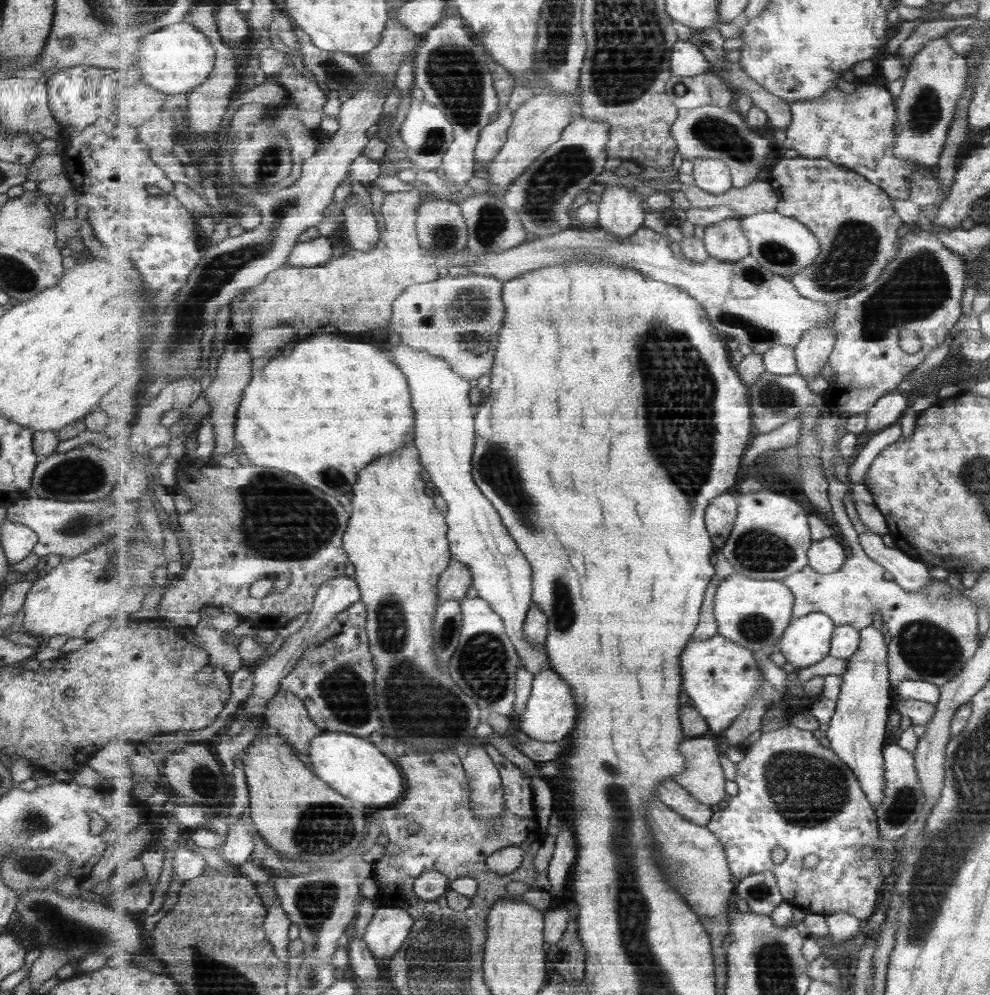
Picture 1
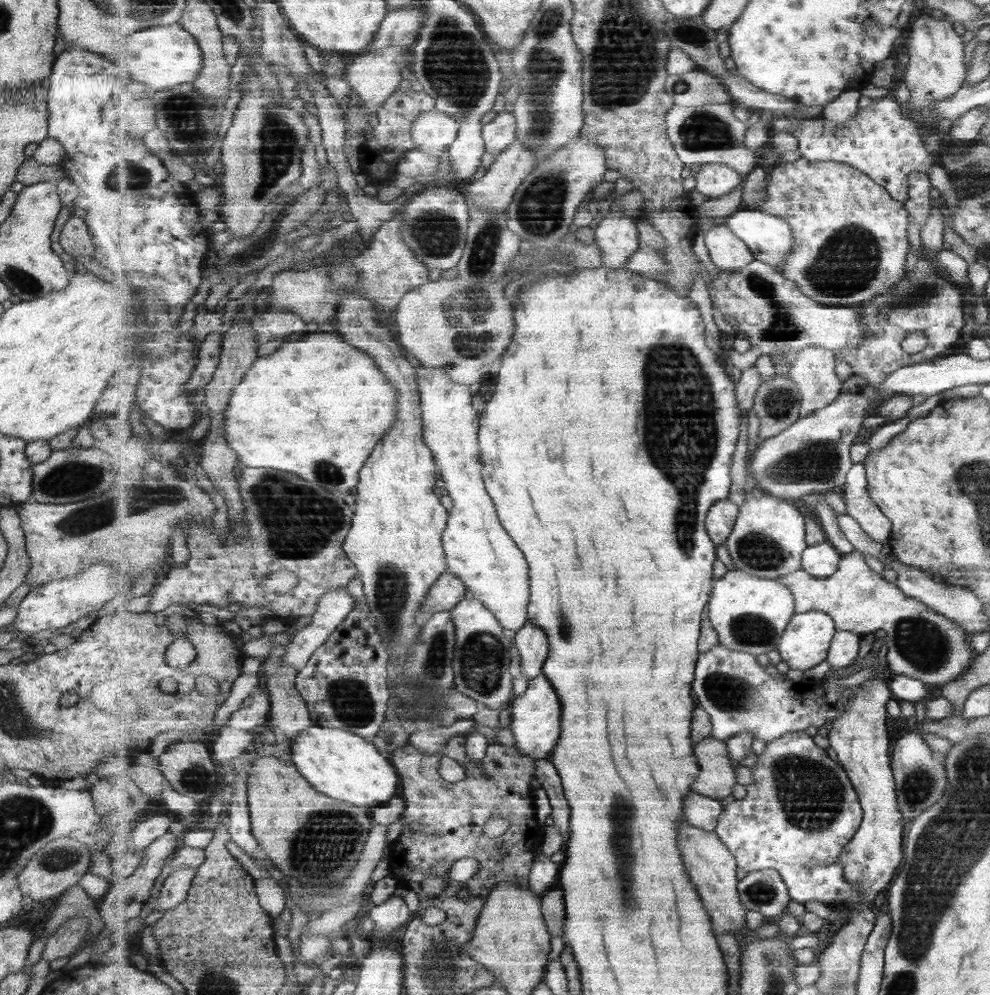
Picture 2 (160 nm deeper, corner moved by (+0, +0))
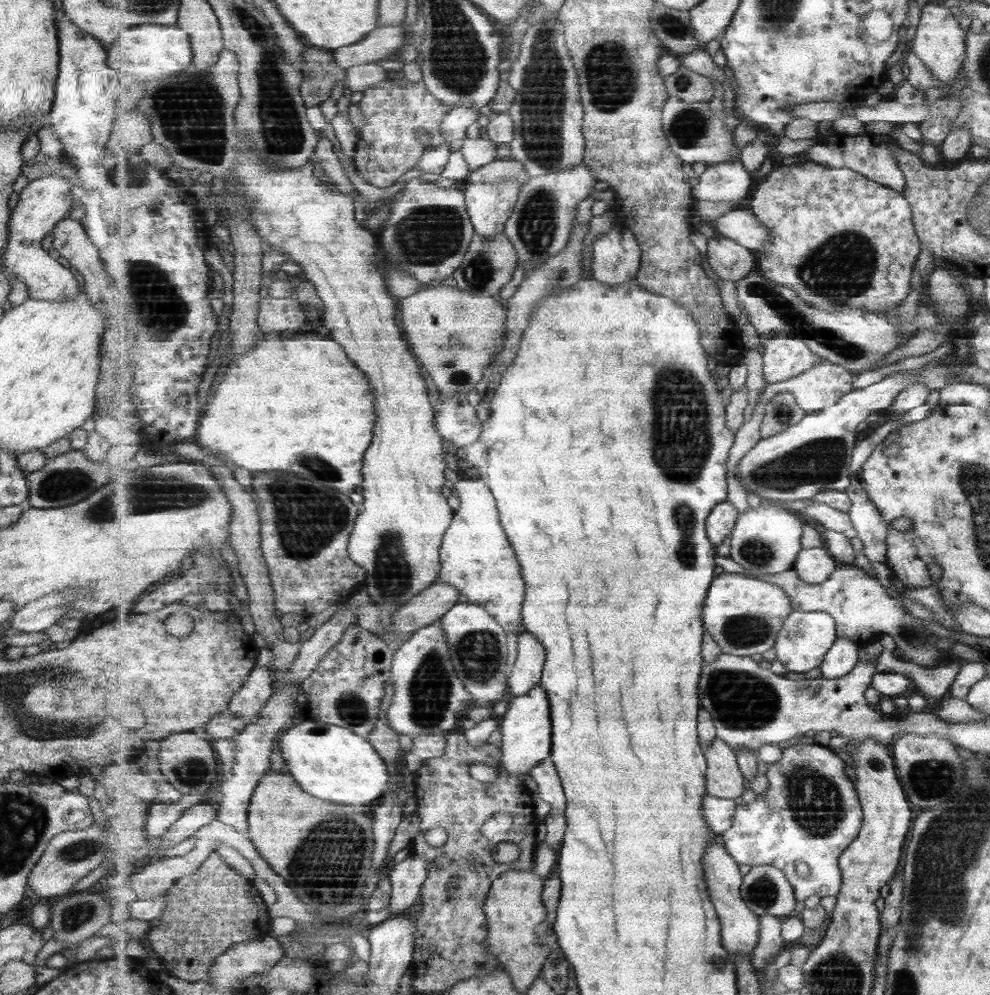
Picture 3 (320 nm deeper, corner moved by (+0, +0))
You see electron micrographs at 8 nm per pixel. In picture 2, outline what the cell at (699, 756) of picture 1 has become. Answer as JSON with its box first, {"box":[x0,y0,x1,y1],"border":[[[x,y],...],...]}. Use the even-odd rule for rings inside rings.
{"box":[693,736,737,801],"border":[[[709,736],[701,742],[694,743],[694,753],[698,756],[701,770],[698,774],[698,780],[693,783],[693,791],[720,801],[731,796],[733,788],[737,784],[737,778],[735,778],[736,763],[730,757],[726,741]]]}

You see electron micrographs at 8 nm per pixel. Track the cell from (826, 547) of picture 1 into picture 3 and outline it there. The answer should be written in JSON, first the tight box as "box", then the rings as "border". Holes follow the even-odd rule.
{"box":[793,546,838,585],"border":[[[825,546],[806,548],[799,553],[793,569],[801,580],[811,585],[822,584],[829,581],[835,570],[838,569],[835,559]]]}

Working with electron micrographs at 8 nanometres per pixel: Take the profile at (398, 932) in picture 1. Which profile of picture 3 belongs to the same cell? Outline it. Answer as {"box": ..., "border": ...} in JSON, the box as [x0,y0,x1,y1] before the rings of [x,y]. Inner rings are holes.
{"box":[389,855,429,915],"border":[[[408,855],[389,872],[392,882],[391,913],[400,915],[419,900],[428,879],[429,865],[421,856]]]}

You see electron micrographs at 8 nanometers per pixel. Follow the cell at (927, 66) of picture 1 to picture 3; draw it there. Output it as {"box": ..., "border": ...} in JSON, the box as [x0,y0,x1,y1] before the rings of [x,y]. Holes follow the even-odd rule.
{"box":[911,3,966,85],"border":[[[925,3],[920,8],[920,17],[913,39],[911,51],[930,69],[931,74],[942,85],[953,84],[959,74],[966,54],[966,33],[959,28],[950,10],[937,4]]]}

